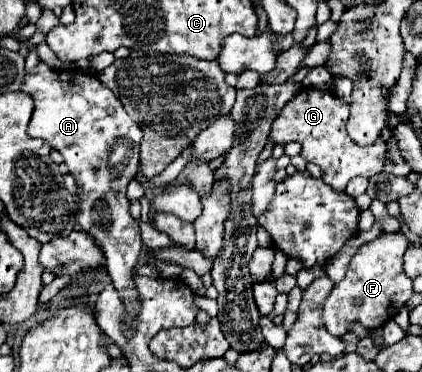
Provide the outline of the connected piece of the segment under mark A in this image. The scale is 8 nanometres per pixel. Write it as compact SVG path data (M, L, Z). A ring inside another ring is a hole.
M39 62L31 74L25 74L21 92L31 94L35 102L29 136L43 138L51 144L51 148L59 150L77 182L77 224L83 232L93 236L105 252L107 272L125 302L125 336L131 338L135 330L133 318L137 316L137 310L141 310L133 278L143 242L139 224L129 214L125 190L139 170L139 144L143 132L129 118L115 94L93 74L83 74L79 70L51 70L45 62Z

